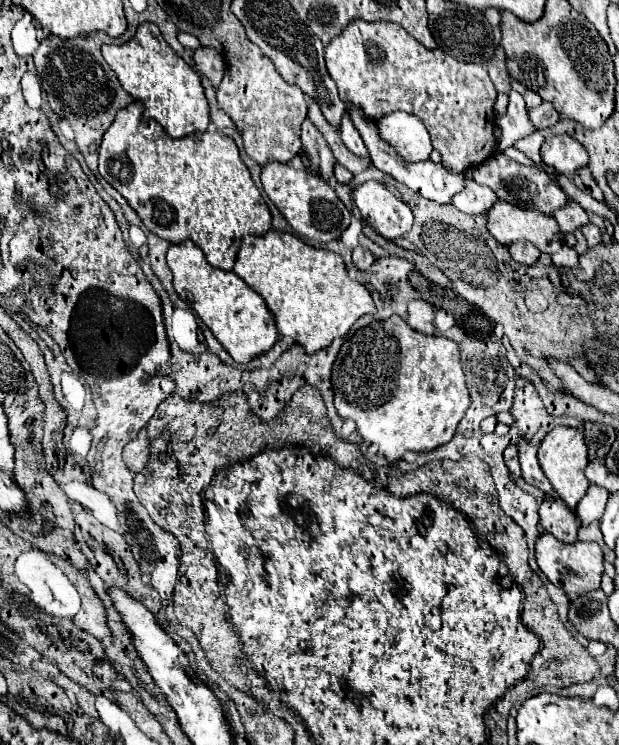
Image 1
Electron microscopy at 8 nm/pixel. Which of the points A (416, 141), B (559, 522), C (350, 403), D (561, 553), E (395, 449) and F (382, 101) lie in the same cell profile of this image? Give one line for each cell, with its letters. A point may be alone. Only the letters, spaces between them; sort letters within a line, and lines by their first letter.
A
B
C E
D
F

